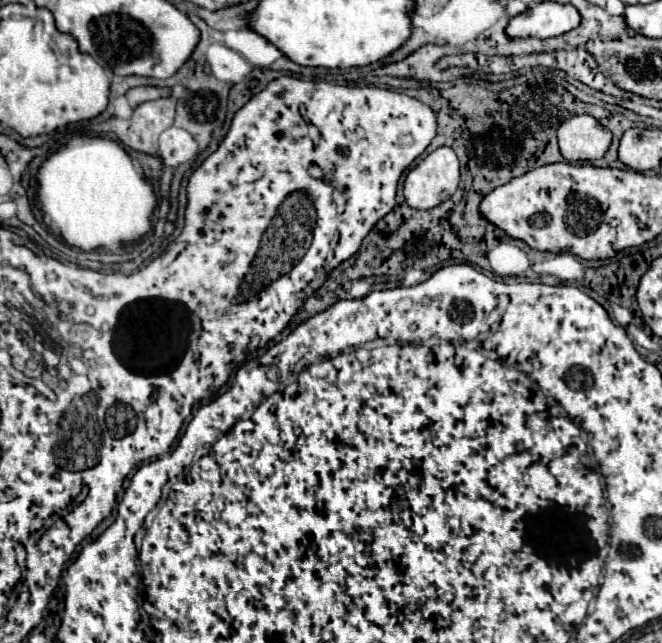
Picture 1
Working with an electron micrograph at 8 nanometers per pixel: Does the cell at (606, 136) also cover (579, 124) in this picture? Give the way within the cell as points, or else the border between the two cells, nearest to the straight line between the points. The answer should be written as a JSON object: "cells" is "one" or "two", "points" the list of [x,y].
{"cells":"one","points":[[593,133]]}

